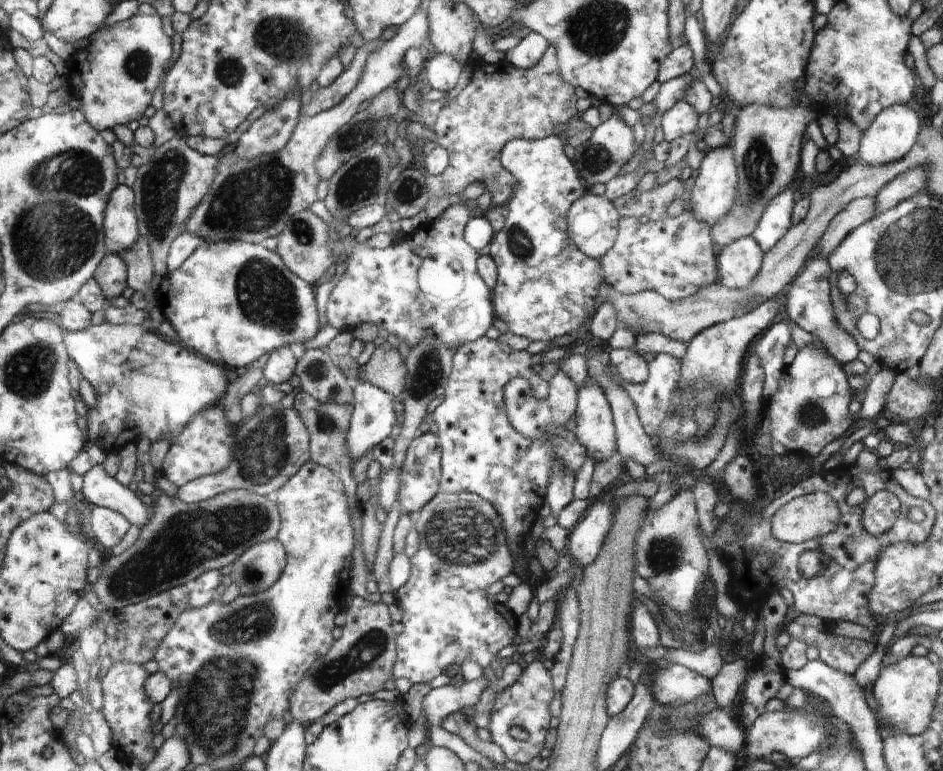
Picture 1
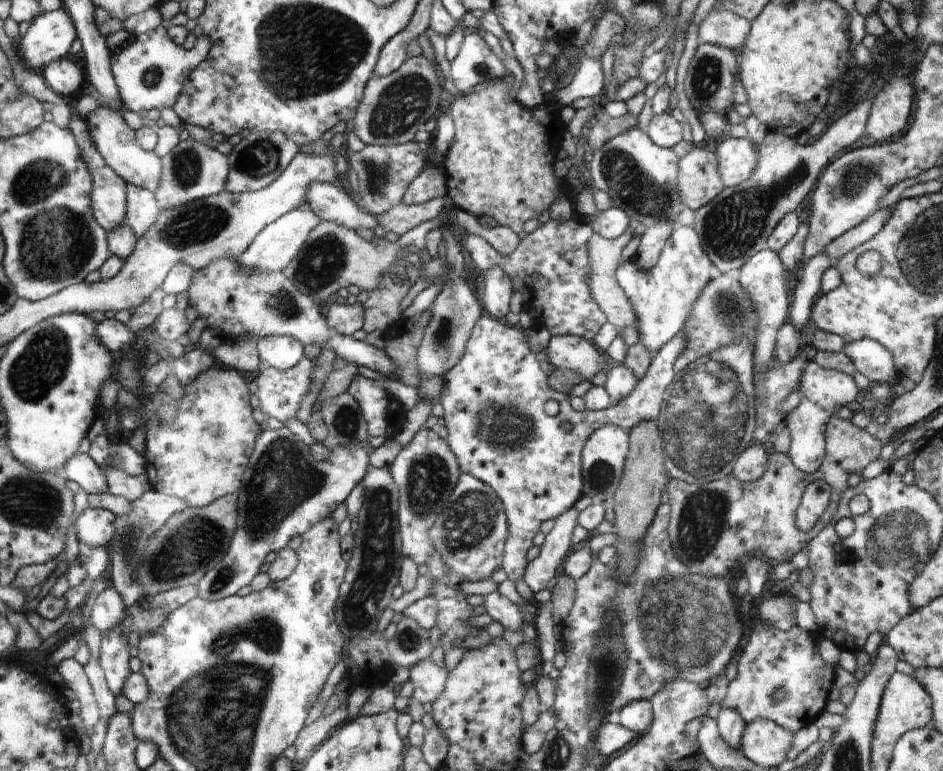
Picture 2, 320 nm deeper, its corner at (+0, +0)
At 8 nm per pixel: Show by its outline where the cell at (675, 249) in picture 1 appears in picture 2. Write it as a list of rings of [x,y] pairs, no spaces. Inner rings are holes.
[[[678,223],[660,251],[657,265],[652,270],[643,271],[634,260],[617,265],[615,274],[632,305],[639,342],[649,350],[651,356],[683,330],[692,304],[698,298],[700,290],[712,279],[712,265],[700,246],[698,233],[692,227]]]

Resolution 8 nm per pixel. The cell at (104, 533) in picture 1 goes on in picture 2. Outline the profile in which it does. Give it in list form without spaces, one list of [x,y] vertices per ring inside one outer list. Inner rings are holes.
[[[89,506],[77,518],[77,536],[91,549],[104,548],[114,536],[115,517],[109,510]]]

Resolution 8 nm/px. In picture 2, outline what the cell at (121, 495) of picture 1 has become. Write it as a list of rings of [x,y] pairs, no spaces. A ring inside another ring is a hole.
[[[76,452],[61,468],[60,474],[89,493],[107,492],[105,476],[88,453]]]

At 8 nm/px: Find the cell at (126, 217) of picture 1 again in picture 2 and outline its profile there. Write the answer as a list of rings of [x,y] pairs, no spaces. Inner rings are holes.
[[[74,114],[69,124],[70,131],[78,140],[79,149],[82,151],[82,157],[87,163],[88,170],[91,171],[91,177],[94,179],[94,192],[91,194],[91,210],[95,218],[100,218],[100,226],[104,226],[106,232],[110,232],[115,226],[122,225],[125,221],[127,211],[127,183],[111,166],[108,166],[100,154],[99,149],[95,146],[94,140],[87,127],[85,117],[78,117]]]

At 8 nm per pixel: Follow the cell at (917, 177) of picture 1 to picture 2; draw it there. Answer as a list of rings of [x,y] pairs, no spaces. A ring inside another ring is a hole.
[[[881,208],[879,211],[876,211],[872,216],[864,220],[863,223],[835,238],[824,248],[824,254],[830,258],[832,263],[837,262],[838,258],[842,258],[847,252],[870,240],[890,218],[892,210],[894,208]]]

